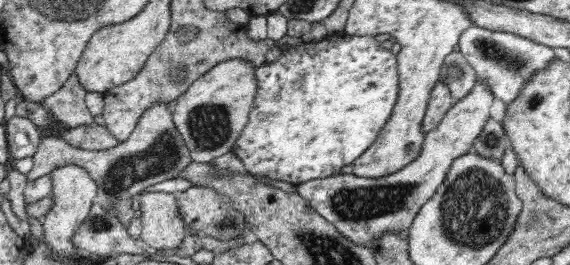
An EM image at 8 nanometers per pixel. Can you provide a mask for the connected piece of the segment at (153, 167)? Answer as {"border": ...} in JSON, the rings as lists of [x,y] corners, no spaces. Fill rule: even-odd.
{"border":[[[158,103],[150,107],[138,121],[134,131],[126,141],[116,144],[110,149],[102,151],[84,151],[68,145],[63,139],[54,136],[43,136],[33,155],[33,168],[25,177],[30,181],[37,181],[48,176],[56,166],[76,162],[86,168],[91,177],[98,184],[96,203],[100,204],[110,215],[114,215],[127,228],[139,212],[134,210],[134,197],[139,196],[144,189],[164,181],[176,178],[178,171],[182,171],[190,163],[191,155],[177,131],[172,119],[173,106]]]}

